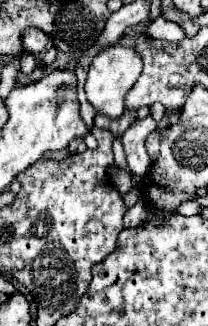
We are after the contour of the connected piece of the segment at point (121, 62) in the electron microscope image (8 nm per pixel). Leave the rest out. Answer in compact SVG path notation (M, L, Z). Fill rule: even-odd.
M112 45L110 49L96 55L90 63L88 81L86 81L86 95L90 105L96 109L96 113L106 115L110 119L118 119L124 113L124 95L136 83L140 71L142 71L142 59L134 49Z

